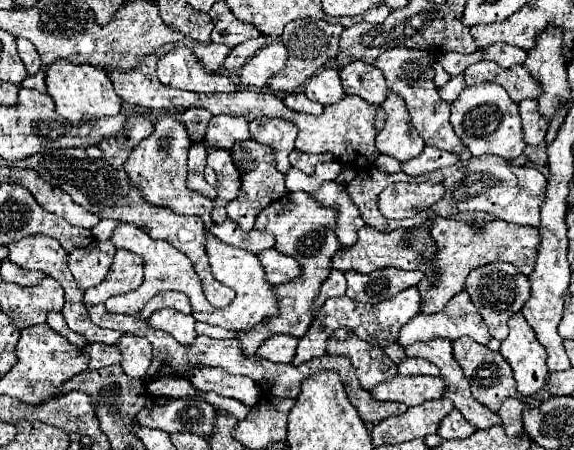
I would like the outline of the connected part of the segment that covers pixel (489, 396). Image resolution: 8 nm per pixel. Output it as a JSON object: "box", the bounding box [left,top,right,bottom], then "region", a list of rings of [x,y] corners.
{"box":[453,336,539,410],"region":[[[463,336],[463,338],[457,338],[453,340],[453,358],[459,362],[459,366],[463,368],[463,374],[465,378],[469,380],[471,384],[471,394],[477,402],[481,402],[483,406],[487,406],[489,410],[499,410],[501,402],[509,396],[517,396],[519,400],[527,402],[531,408],[539,406],[539,400],[537,398],[523,398],[519,394],[515,394],[515,382],[513,382],[513,374],[511,374],[511,368],[507,366],[507,360],[499,354],[499,352],[491,352],[487,346],[481,346],[477,342],[473,342],[471,338]]]}

